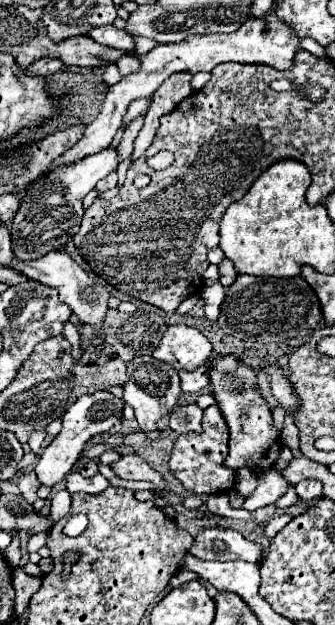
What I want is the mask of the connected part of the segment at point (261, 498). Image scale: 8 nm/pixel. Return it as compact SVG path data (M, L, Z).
M270 468L268 472L260 474L258 488L252 492L250 498L244 500L242 508L256 510L256 508L262 508L262 504L276 502L280 496L286 494L288 488L290 488L290 482L286 482L286 478L282 478L282 472L278 472L276 468Z

